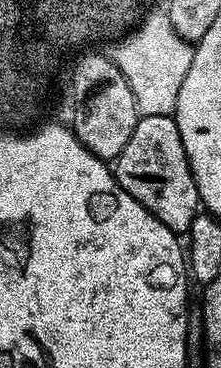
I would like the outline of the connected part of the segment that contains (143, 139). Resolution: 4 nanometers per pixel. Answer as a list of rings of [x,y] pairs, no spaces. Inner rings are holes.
[[[141,115],[111,170],[117,176],[117,184],[167,225],[167,229],[174,233],[188,232],[199,213],[201,198],[173,115]]]

